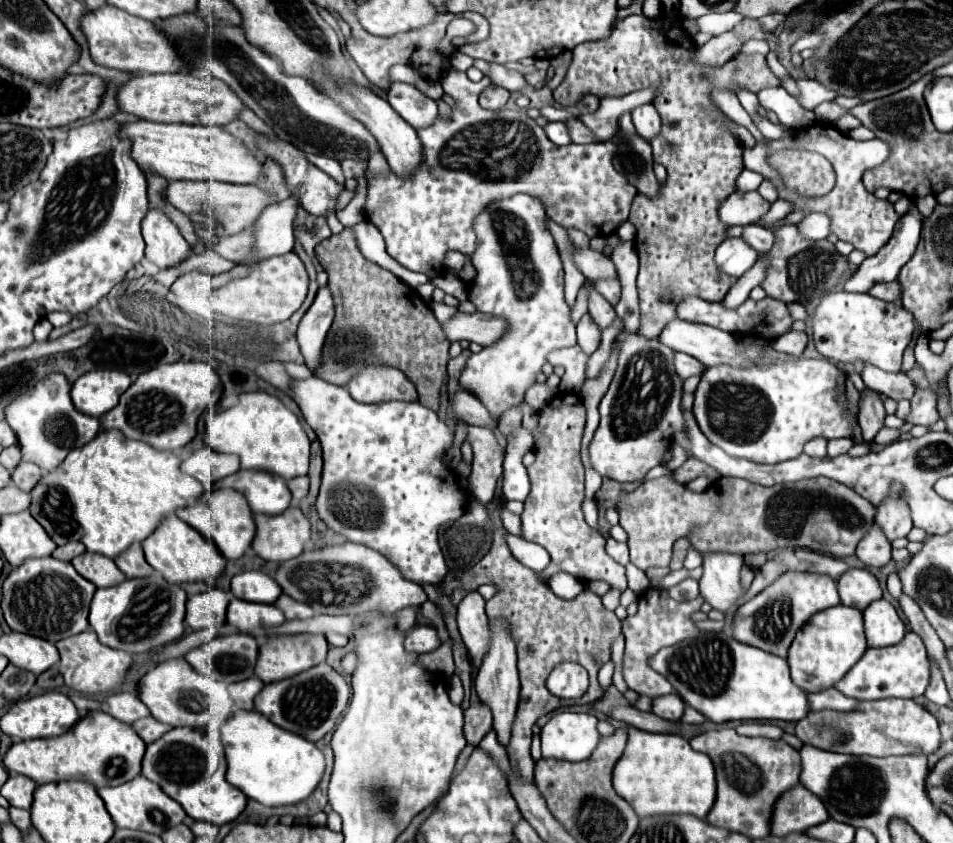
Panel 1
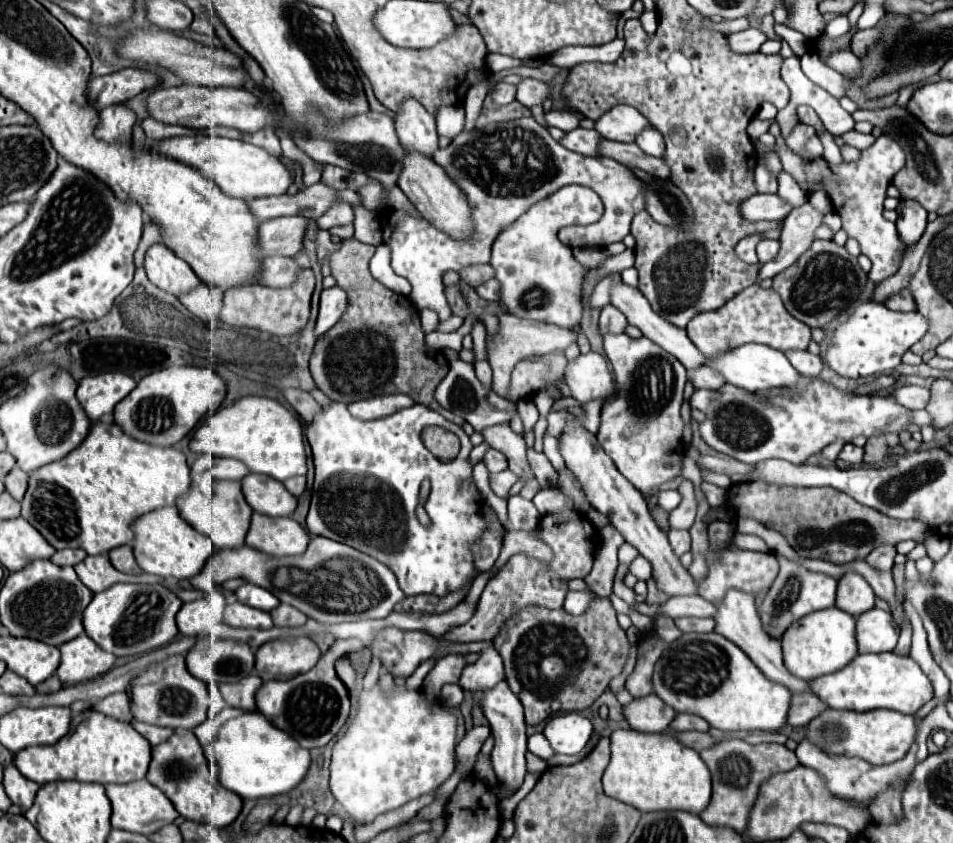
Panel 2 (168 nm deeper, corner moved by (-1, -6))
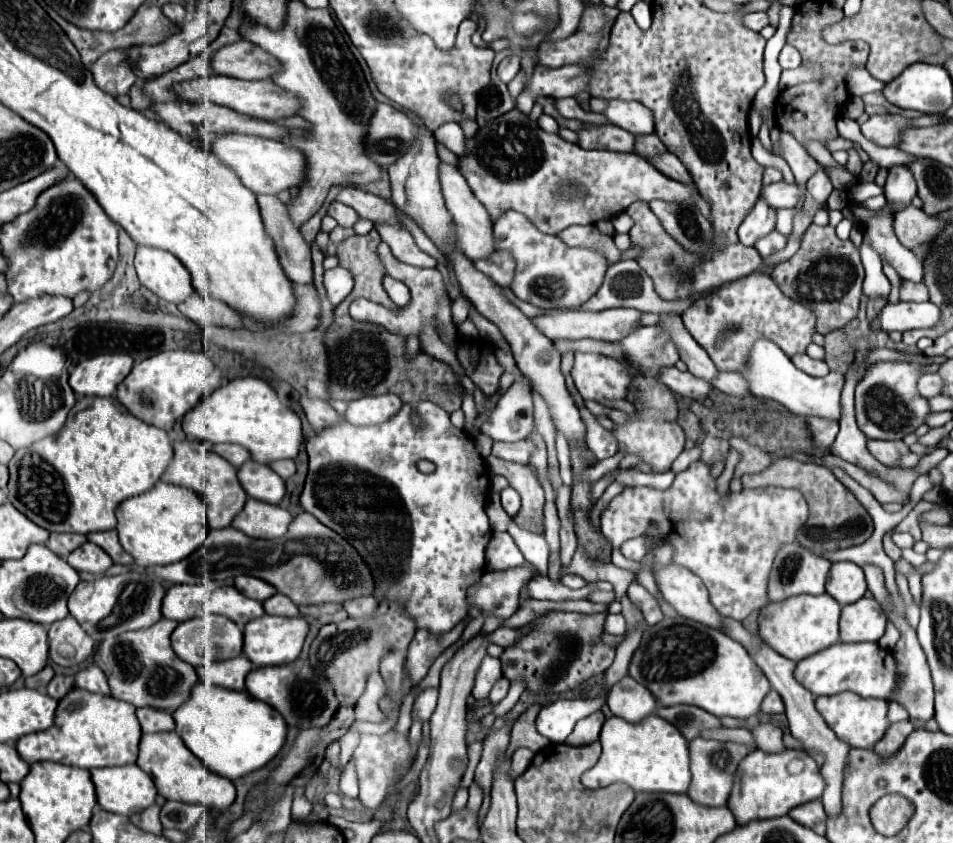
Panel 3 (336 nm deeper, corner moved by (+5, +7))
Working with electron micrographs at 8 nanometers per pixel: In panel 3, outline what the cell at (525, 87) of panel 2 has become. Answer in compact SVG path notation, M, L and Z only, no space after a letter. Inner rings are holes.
M542 65L534 67L528 87L518 95L516 107L522 113L530 113L538 97L574 97L586 91L588 67L586 65L564 65L558 69L548 69Z

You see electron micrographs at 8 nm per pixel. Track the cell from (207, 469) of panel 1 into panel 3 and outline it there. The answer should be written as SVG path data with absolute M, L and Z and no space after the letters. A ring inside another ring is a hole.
M212 445L212 451L220 457L224 457L234 467L240 467L244 461L250 459L250 453L240 445Z

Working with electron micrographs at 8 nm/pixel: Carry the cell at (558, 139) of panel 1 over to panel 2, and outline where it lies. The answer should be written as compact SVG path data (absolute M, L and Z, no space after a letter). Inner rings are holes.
M576 128L572 132L566 132L564 140L560 142L572 152L578 152L582 156L598 156L598 146L600 146L602 136L596 130L586 130L586 128Z

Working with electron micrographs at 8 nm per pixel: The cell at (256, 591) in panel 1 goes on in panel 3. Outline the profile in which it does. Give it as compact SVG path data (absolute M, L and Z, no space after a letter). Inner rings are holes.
M238 575L234 579L234 587L240 593L244 593L246 597L256 599L256 601L266 601L268 597L272 597L276 593L276 587L268 585L266 581L258 579L258 577L250 577L250 575Z

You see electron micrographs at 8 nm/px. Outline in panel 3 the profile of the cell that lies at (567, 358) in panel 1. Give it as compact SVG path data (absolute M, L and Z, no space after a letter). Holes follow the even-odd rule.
M576 353L572 379L584 401L626 397L632 383L630 369L624 363L600 353Z

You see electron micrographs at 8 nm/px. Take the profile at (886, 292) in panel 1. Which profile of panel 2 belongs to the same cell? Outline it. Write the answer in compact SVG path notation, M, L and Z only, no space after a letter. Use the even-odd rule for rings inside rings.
M902 290L900 294L896 294L894 298L890 298L886 302L886 306L890 310L900 310L900 312L912 312L912 310L916 310L916 302L914 302L910 290Z

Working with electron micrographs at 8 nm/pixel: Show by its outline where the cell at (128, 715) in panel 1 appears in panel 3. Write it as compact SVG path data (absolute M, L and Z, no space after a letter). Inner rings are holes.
M88 665L86 669L76 673L76 687L86 689L90 693L100 693L100 695L110 695L110 685L104 675L96 665Z

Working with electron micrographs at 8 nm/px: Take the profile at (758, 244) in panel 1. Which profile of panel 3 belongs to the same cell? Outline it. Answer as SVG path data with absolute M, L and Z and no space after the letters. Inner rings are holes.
M772 231L772 233L764 235L760 241L756 241L754 247L758 249L758 253L760 253L762 257L768 257L770 253L780 251L780 249L786 247L786 237L784 237L782 233L778 233L778 231Z

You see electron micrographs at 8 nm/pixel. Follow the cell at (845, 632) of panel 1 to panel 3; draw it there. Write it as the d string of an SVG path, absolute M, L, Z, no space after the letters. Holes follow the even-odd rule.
M828 593L824 595L798 595L784 599L780 603L768 603L760 611L760 635L772 649L776 649L780 655L802 661L804 657L810 657L822 649L828 649L830 645L840 641L840 605L836 599L832 599Z

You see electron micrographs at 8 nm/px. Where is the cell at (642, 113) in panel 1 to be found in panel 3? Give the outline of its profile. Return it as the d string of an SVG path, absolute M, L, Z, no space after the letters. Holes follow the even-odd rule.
M648 133L648 135L636 135L636 151L638 153L646 153L646 155L656 155L656 153L664 153L666 147L664 143L656 137L656 133Z

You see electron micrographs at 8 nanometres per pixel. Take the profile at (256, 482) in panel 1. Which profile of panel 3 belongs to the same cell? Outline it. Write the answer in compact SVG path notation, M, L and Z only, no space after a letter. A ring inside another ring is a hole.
M252 459L238 469L238 481L248 493L248 497L264 503L278 505L286 495L284 479L278 473L274 473L268 465L260 465Z

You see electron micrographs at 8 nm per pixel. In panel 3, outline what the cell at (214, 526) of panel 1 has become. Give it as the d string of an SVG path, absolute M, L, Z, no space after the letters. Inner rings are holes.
M188 441L174 443L174 459L172 459L170 467L166 469L166 473L162 475L162 481L196 491L208 507L208 521L210 521L212 529L230 527L232 519L236 517L236 513L240 513L240 509L244 507L244 503L248 499L242 485L236 479L236 467L232 467L230 463L226 463L222 457L214 455L212 451L208 451L206 455L188 455L190 449L192 447L188 447ZM218 465L220 465L220 475L218 475Z

